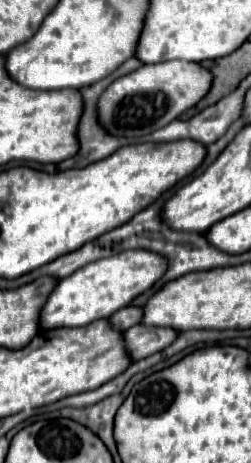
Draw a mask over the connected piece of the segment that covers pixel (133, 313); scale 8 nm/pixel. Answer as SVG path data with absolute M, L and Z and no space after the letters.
M129 306L129 308L121 308L115 314L111 314L109 316L109 324L111 324L111 328L123 332L123 330L135 326L137 318L141 318L141 308L131 308Z

